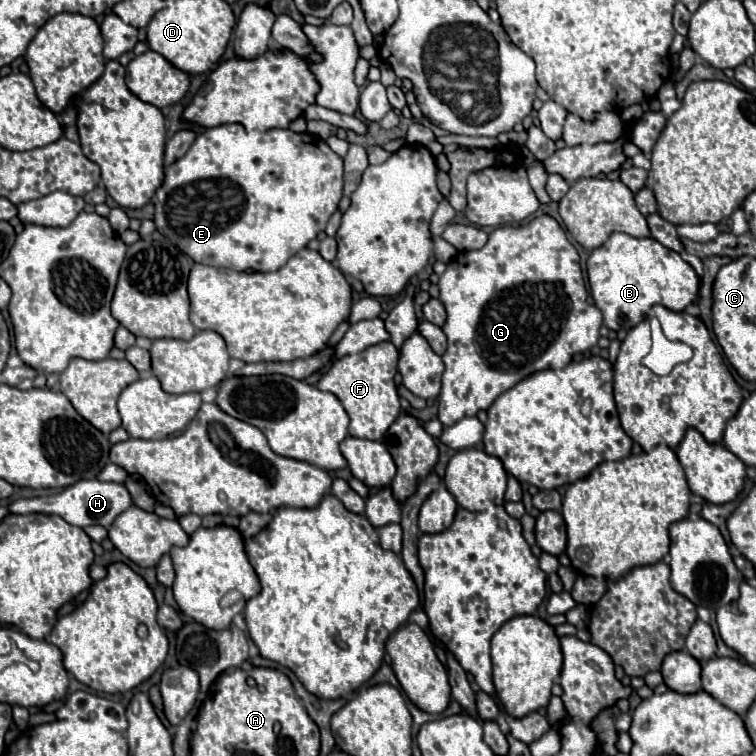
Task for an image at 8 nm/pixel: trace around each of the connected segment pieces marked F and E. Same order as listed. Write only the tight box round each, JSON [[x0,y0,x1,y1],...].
[[318,342,400,440],[154,124,342,272]]

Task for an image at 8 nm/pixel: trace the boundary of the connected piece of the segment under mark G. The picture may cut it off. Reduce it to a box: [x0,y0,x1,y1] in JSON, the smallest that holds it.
[438,216,602,428]

